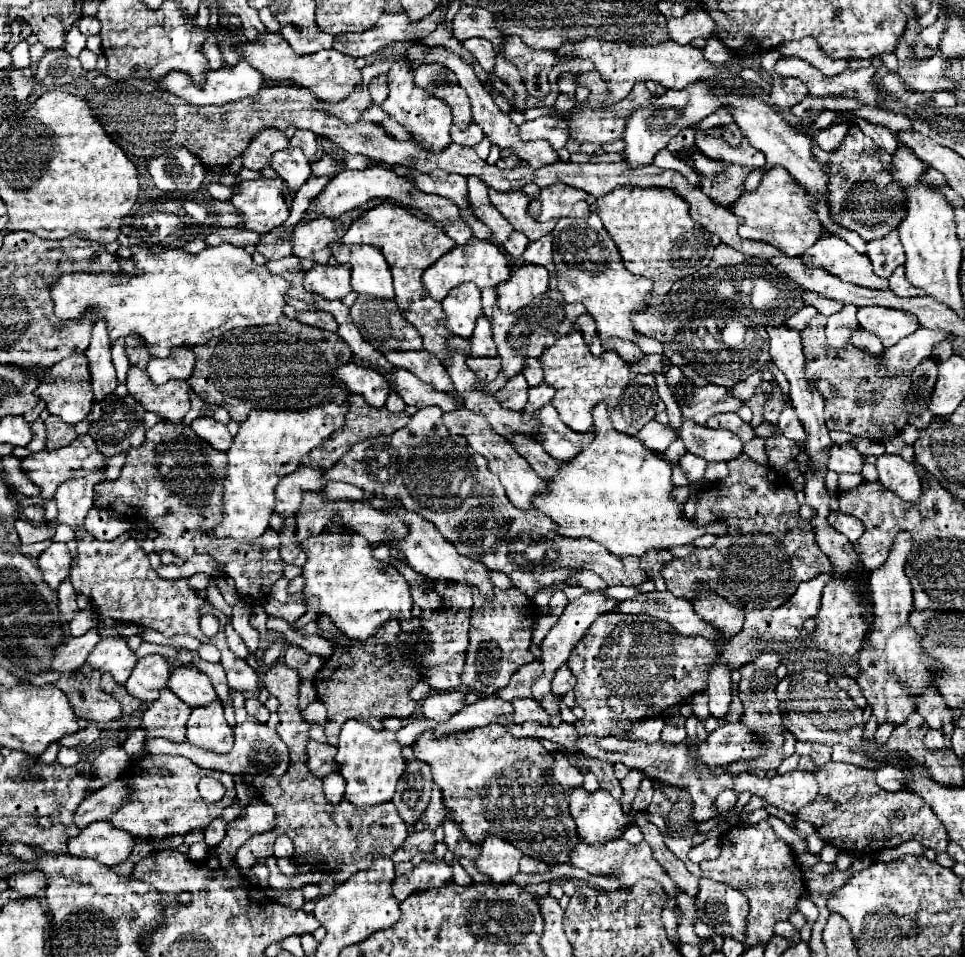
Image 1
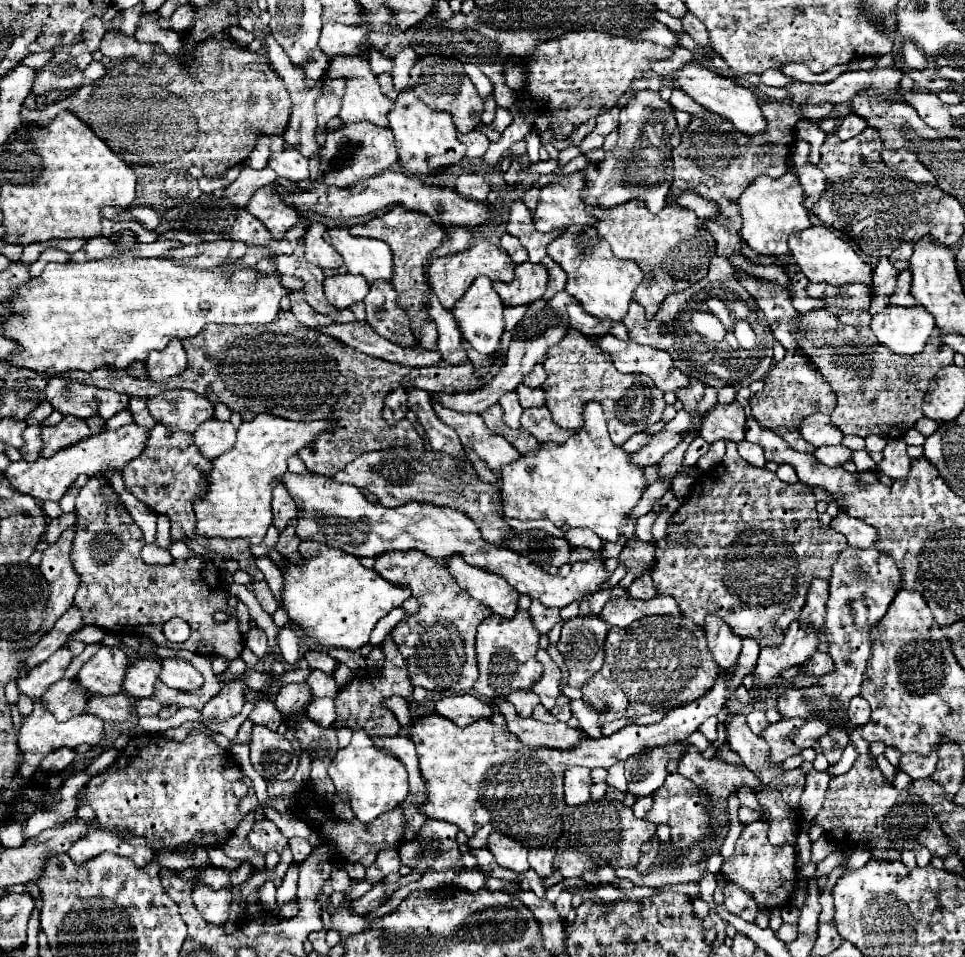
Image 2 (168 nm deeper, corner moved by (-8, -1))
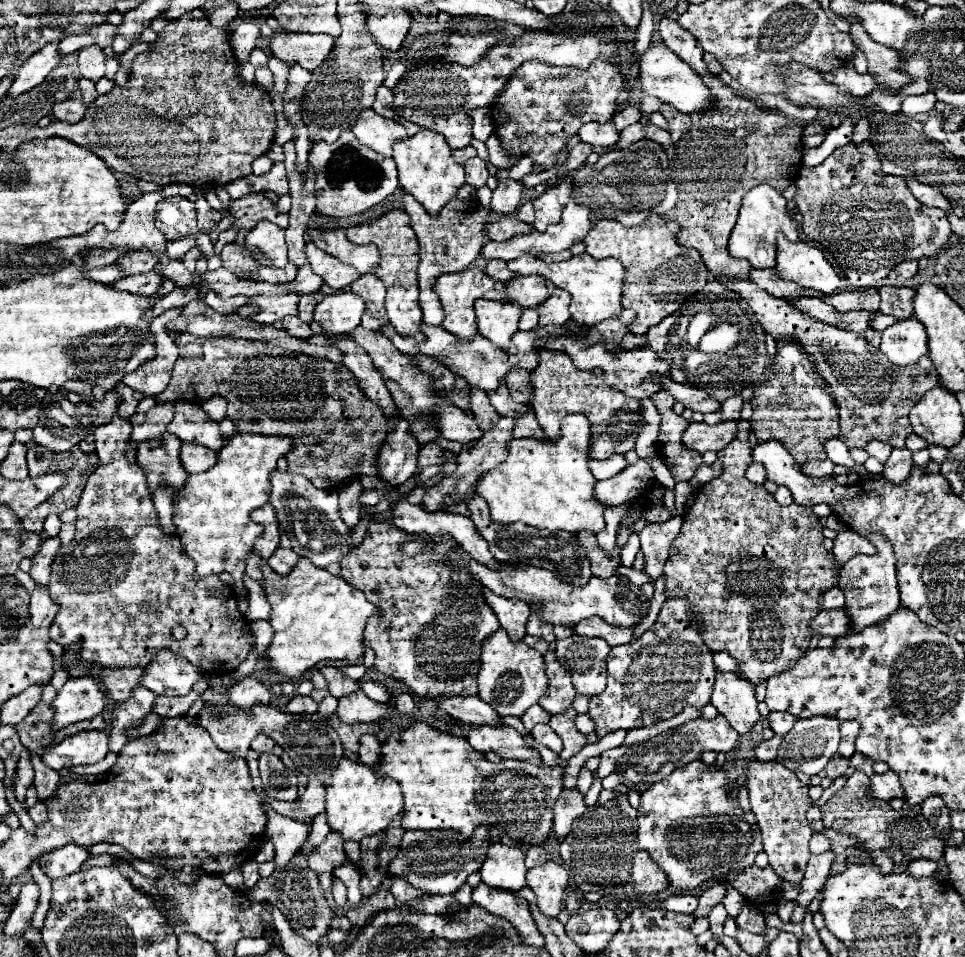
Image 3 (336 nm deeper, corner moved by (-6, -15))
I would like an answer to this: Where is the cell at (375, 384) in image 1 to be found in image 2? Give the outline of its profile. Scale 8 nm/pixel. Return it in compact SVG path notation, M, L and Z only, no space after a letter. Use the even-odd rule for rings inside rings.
M394 390L392 394L388 394L386 406L384 406L384 420L388 422L388 426L396 426L402 418L406 418L406 412L408 412L406 392Z

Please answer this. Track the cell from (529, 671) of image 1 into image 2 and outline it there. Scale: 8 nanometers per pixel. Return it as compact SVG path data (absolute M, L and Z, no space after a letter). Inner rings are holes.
M540 648L538 650L538 660L544 666L544 676L532 686L532 692L540 696L542 704L546 710L552 710L556 706L556 698L560 696L560 680L562 680L562 670L556 666L556 662L550 658L550 654Z

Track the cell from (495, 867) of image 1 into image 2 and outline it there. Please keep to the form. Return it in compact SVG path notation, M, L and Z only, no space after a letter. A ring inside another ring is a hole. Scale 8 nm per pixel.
M492 832L488 838L488 850L494 854L498 866L502 868L508 868L514 872L526 872L530 868L526 860L528 850L506 834Z

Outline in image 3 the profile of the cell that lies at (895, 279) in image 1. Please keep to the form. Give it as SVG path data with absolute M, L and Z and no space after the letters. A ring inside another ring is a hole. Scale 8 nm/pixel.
M882 286L880 290L880 312L890 314L898 320L912 316L912 288L904 286Z

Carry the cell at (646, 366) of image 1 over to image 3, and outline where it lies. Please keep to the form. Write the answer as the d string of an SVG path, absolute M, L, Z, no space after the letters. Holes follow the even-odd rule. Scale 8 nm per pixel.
M652 374L648 376L648 380L656 382L662 386L662 390L666 394L670 394L676 402L682 402L686 408L690 408L692 412L714 412L720 408L720 402L716 402L712 396L708 396L704 390L694 388L694 386L686 386L686 384L676 384L674 380L670 380L668 376L660 376L660 374Z

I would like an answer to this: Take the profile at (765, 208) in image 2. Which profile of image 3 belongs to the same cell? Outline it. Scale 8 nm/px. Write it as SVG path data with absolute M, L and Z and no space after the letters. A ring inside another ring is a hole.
M760 184L742 198L738 222L730 234L728 252L734 258L746 258L752 264L752 268L774 268L776 266L776 236L780 232L790 242L798 240L798 224L794 216L788 212L786 198L780 192L776 192L772 186Z

